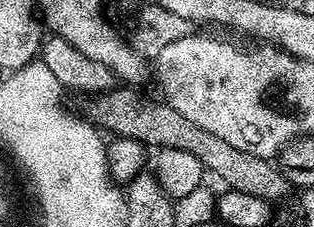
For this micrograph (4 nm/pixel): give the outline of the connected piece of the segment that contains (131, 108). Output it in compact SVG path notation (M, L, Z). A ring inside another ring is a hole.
M119 85L103 92L102 95L94 96L85 115L96 128L104 132L112 131L110 134L120 139L132 139L142 143L144 148L164 147L182 149L184 153L190 153L192 157L197 157L197 161L201 161L204 172L208 176L216 175L228 191L245 193L249 197L257 197L260 201L279 199L289 191L287 178L274 162L257 157L253 153L245 153L245 149L236 149L234 145L229 145L229 141L221 141L221 137L201 129L201 125L193 125L193 121L181 117L181 113L177 113L166 101L156 99L134 91L131 85Z

